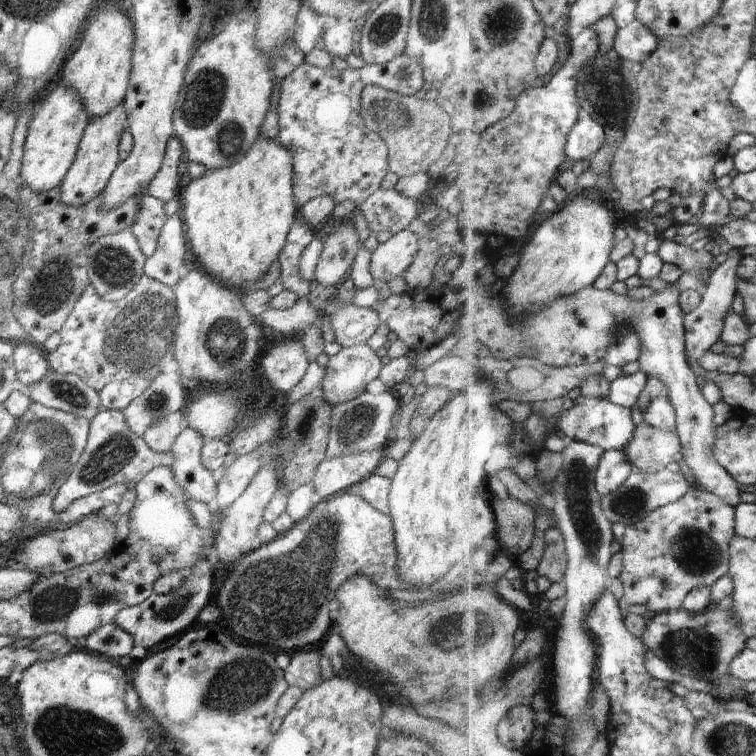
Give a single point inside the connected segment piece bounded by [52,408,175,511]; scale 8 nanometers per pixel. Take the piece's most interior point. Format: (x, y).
(113, 455)

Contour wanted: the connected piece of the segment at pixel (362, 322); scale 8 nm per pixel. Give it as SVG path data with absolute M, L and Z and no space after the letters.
M334 298L325 304L322 315L330 318L336 340L342 347L366 343L381 324L379 314L373 308L344 305Z

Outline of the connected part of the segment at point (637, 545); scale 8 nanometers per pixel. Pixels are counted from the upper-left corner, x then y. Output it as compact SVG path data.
M694 486L692 490L680 501L667 504L655 510L650 516L638 526L630 526L626 530L624 538L624 548L621 550L623 555L624 569L620 575L625 582L626 596L625 599L630 605L644 605L655 613L669 613L670 611L680 611L685 605L686 597L697 589L699 586L714 586L722 576L731 572L731 546L737 534L737 506L730 504L727 500L721 499L718 495L712 494L700 486Z

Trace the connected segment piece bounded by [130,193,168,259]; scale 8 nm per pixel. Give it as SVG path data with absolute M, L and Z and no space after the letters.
M143 193L139 199L139 209L130 230L148 259L156 250L157 238L168 216L165 213L164 202L155 196Z

